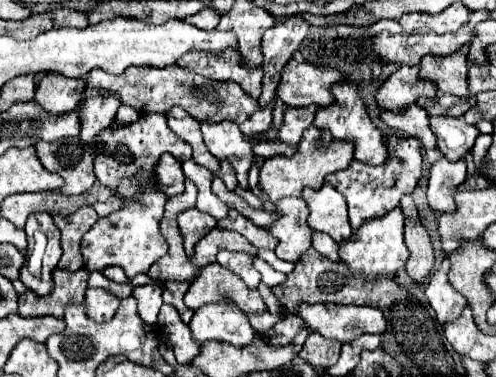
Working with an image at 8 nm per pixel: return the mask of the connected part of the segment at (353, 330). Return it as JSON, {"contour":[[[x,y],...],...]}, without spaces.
{"contour":[[[300,304],[296,316],[308,330],[324,338],[350,342],[360,334],[382,334],[386,330],[384,316],[372,306],[328,306],[328,304]]]}

